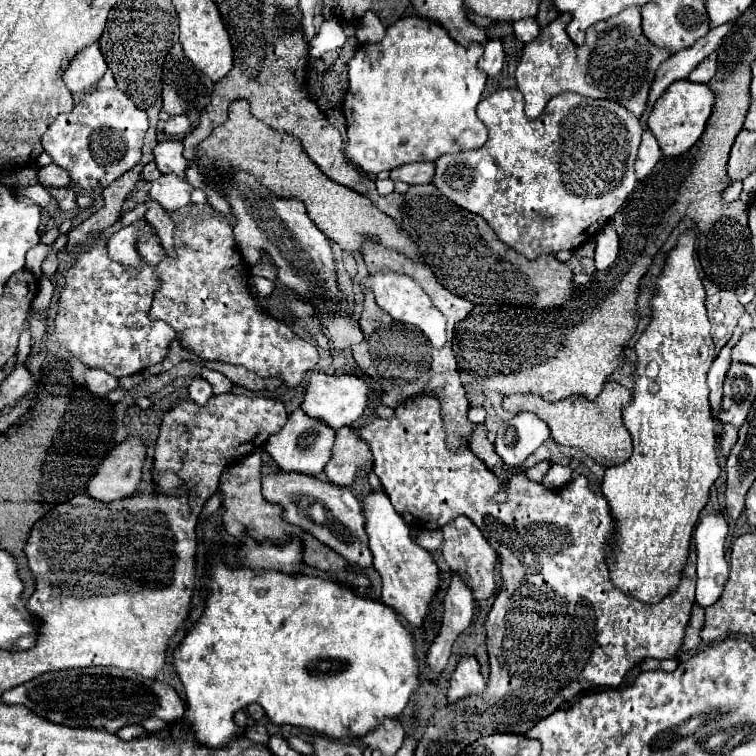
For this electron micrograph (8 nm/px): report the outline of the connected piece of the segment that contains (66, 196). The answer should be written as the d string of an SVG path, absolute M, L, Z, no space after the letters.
M62 187L62 189L50 189L50 193L52 193L52 197L56 197L56 199L60 201L62 209L64 209L66 213L72 213L72 211L78 209L76 193L72 193L70 187L66 187L66 189L64 189L64 187Z

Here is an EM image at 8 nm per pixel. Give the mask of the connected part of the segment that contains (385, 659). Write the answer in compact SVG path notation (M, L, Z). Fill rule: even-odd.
M220 555L210 557L210 575L212 575L212 583L210 583L210 595L206 599L204 615L188 631L188 635L182 639L182 643L174 651L176 671L184 683L186 703L188 703L188 711L186 711L182 723L186 723L184 729L190 733L190 737L194 737L196 743L220 749L220 747L226 747L232 739L242 737L244 729L234 723L234 713L250 703L262 705L262 709L266 711L272 725L294 725L294 727L318 731L336 741L354 741L354 739L362 739L364 735L368 735L386 717L398 719L402 715L402 711L406 709L406 705L410 703L410 697L420 689L422 679L420 679L420 661L416 655L414 635L398 621L394 609L384 605L382 601L358 597L350 589L344 589L332 581L312 577L312 575L284 575L284 573L276 573L276 571L254 573L244 567L228 567Z

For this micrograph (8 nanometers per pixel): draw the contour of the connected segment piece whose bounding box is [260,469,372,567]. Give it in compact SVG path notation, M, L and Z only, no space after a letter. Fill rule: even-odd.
M280 469L274 473L262 473L260 483L264 499L270 503L274 501L274 505L282 507L284 521L302 527L306 533L314 535L318 541L340 553L350 563L360 567L372 565L372 553L368 549L368 537L364 531L362 507L348 487L330 485L328 481L320 481L312 475L286 473Z

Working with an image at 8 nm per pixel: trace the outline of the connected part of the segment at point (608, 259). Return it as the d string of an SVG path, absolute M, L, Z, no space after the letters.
M608 225L602 227L596 233L596 255L594 255L596 269L606 269L608 265L612 265L618 257L618 251L620 251L618 233Z

